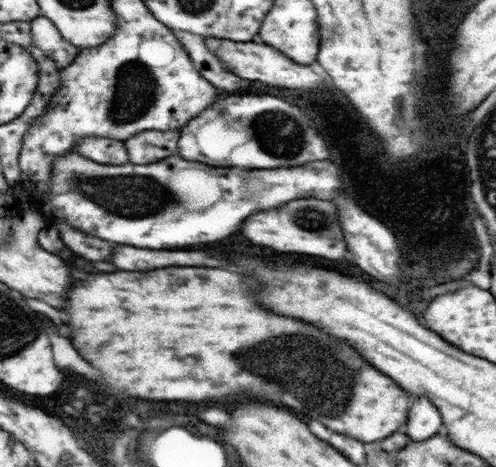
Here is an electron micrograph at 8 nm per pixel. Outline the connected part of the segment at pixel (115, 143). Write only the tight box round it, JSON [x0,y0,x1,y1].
[75,136,130,165]

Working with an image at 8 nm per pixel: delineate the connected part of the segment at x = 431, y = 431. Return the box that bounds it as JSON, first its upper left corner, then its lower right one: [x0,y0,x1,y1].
[406,398,442,442]

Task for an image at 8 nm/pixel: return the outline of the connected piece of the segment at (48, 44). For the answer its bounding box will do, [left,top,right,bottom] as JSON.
[29,16,79,69]

